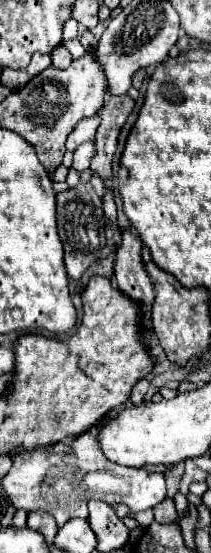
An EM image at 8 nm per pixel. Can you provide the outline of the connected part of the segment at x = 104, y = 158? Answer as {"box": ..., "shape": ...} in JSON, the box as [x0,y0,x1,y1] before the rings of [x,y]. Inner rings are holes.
{"box":[91,94,135,190],"shape":[[[129,94],[111,96],[99,112],[101,124],[95,132],[95,158],[91,162],[91,168],[103,178],[105,186],[111,190],[113,190],[111,158],[117,150],[117,136],[121,132],[121,126],[125,124],[127,116],[133,112],[133,106],[135,102]]]}

